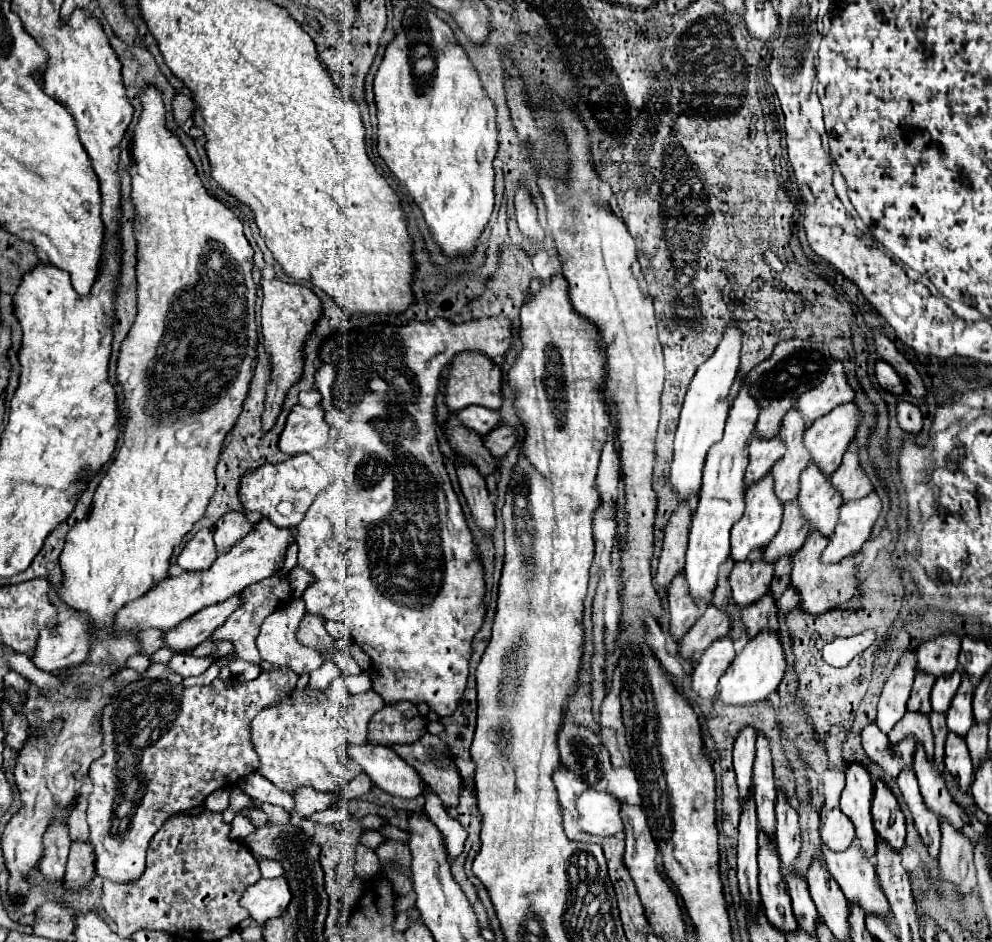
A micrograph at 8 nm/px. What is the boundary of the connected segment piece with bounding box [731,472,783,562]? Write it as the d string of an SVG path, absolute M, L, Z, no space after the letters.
M771 472L767 476L763 476L761 480L757 480L751 488L747 488L747 506L745 512L741 516L739 522L735 522L735 526L731 528L731 556L735 562L741 562L747 558L747 554L755 548L765 548L773 536L777 534L779 526L781 526L781 516L783 516L783 504L779 502L777 494L775 494L775 486L773 486L773 478Z

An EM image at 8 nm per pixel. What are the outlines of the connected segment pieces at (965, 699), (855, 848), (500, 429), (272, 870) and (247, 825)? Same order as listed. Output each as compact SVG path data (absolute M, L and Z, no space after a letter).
M967 674L961 676L961 686L955 694L955 700L951 700L951 708L947 710L947 726L951 732L965 736L969 732L969 726L975 722L973 710L971 710L971 698L973 698L975 684Z
M854 838L853 842L843 852L833 852L833 850L827 850L827 846L821 844L821 852L823 852L823 858L827 862L827 868L829 872L833 874L833 878L839 882L843 894L847 900L851 902L857 902L863 906L863 910L867 914L879 914L883 916L887 922L891 922L891 912L889 912L889 902L879 886L879 880L877 880L877 874L875 874L875 866L869 862L869 858L863 858L863 852L860 849L859 841Z
M497 426L485 436L485 446L495 458L505 456L517 442L517 432L511 426Z
M260 860L259 869L263 878L275 878L284 873L282 866L274 860Z
M237 814L235 820L231 822L231 838L241 840L241 838L247 836L247 832L253 832L253 830L255 830L255 826L241 814Z

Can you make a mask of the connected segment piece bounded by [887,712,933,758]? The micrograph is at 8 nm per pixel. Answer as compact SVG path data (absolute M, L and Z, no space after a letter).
M907 712L891 730L889 740L899 742L905 736L913 734L917 742L921 742L927 750L927 756L933 756L933 734L931 734L931 724L929 724L929 714L911 714Z

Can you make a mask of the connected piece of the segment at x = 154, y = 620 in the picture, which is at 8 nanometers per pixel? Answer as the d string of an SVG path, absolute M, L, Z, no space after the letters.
M261 518L259 522L255 522L253 532L243 536L239 542L235 542L235 546L231 546L225 554L219 554L209 570L183 572L181 576L167 578L159 586L155 586L149 594L123 606L123 610L119 610L119 614L117 614L115 628L119 628L119 630L157 628L157 630L167 632L167 630L179 626L189 616L193 616L195 612L199 612L211 604L223 602L223 600L239 594L249 584L265 580L271 574L275 574L277 570L281 570L285 554L287 554L287 546L293 542L295 542L293 528L277 528L267 518Z

